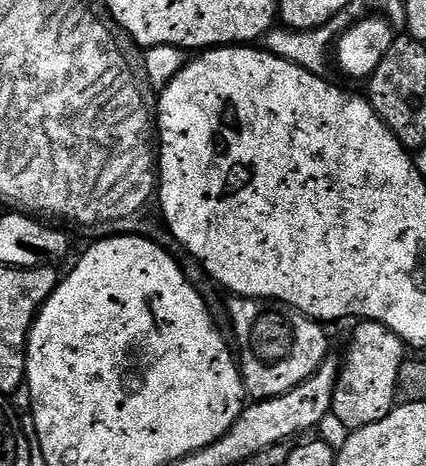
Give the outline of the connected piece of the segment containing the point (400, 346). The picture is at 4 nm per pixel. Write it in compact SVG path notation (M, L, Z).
M363 321L351 335L347 356L342 356L339 380L333 393L331 415L339 418L347 429L373 425L396 406L397 369L405 358L405 344L385 325Z

